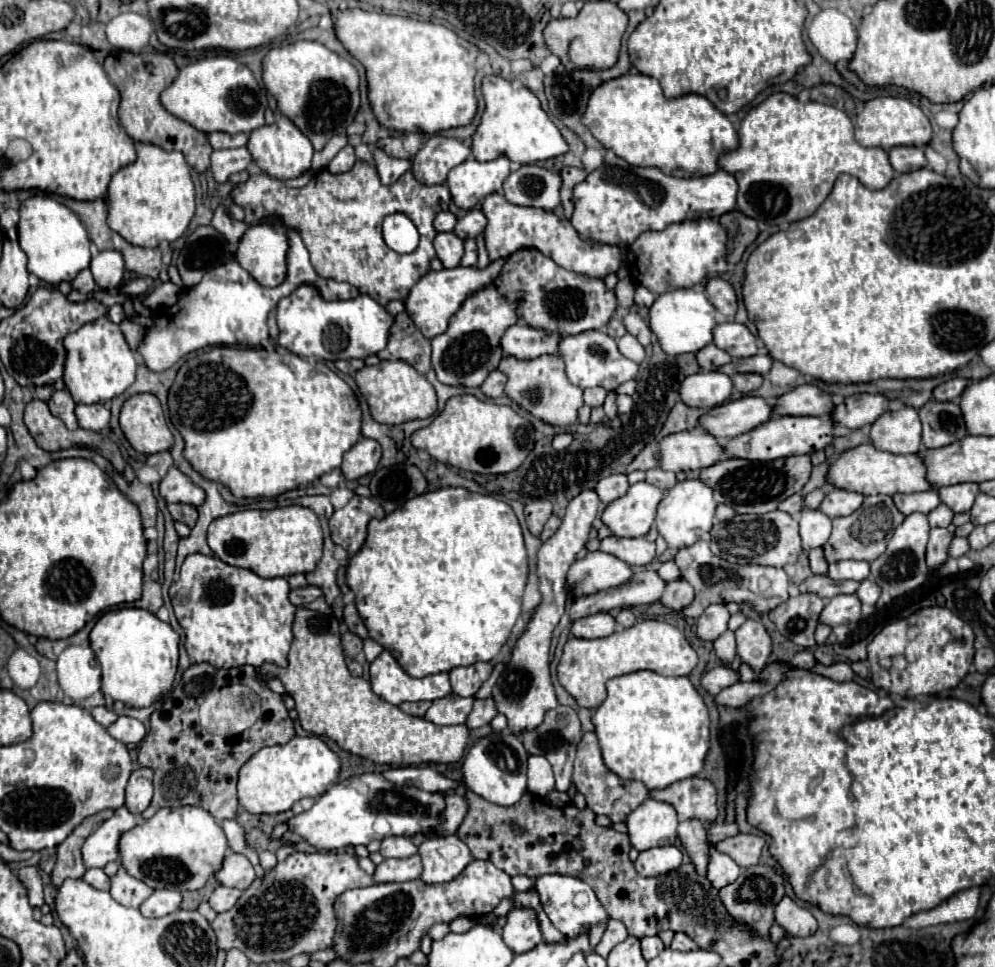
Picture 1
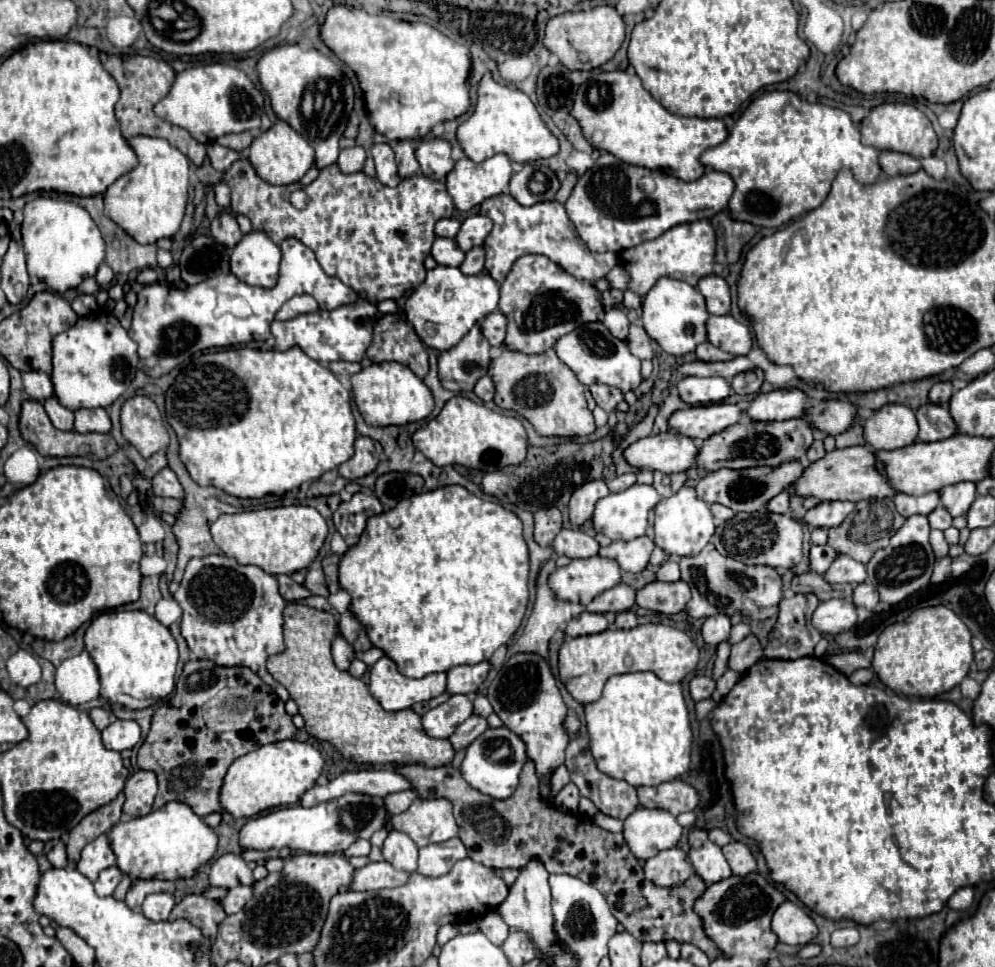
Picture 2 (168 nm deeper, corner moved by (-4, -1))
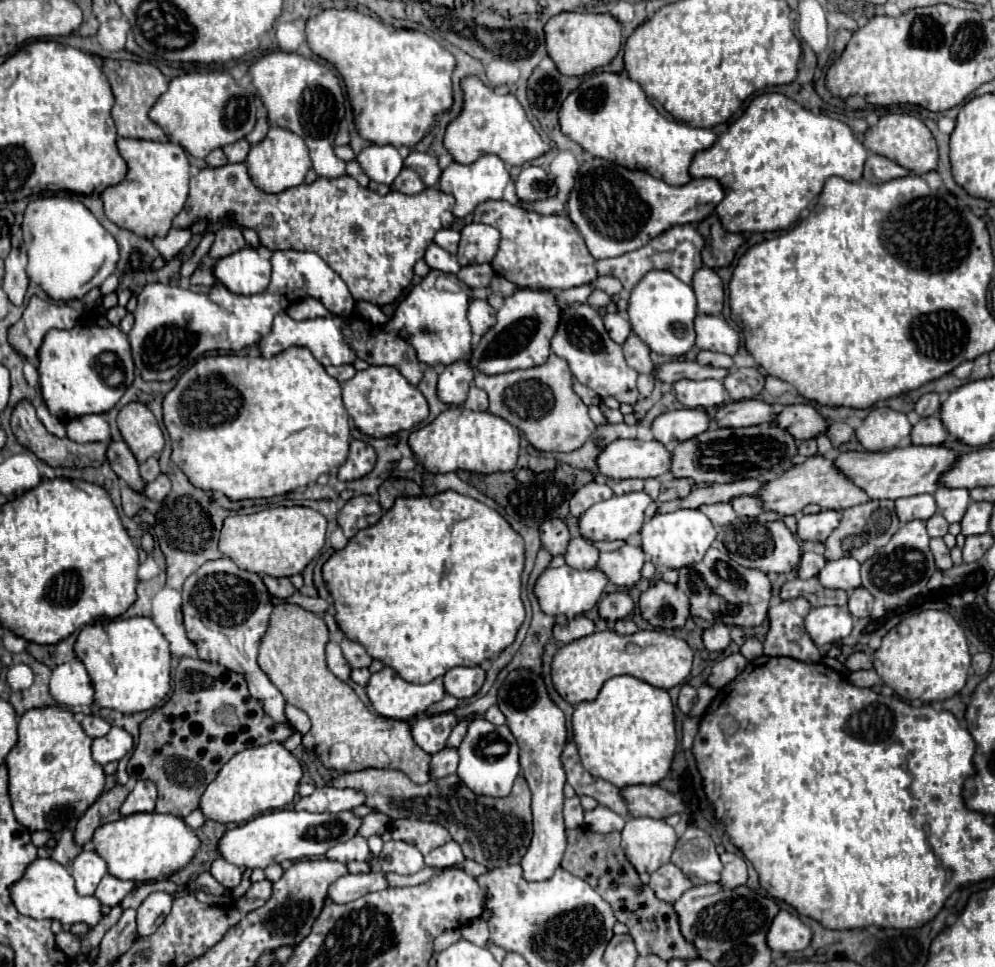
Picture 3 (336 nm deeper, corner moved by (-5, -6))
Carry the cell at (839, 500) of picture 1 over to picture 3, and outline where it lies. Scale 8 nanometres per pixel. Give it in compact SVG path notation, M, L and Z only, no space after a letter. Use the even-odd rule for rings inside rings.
M820 511L816 515L802 515L798 519L798 537L802 541L826 541L828 535L838 527L838 511Z

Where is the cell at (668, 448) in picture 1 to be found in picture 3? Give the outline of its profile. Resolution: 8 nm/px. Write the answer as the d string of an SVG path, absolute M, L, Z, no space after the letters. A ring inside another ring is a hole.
M644 425L639 427L639 440L616 439L608 443L606 447L602 447L596 461L598 461L600 473L610 479L632 479L632 477L648 479L648 477L658 477L670 471L670 451L664 445L658 445L650 428Z

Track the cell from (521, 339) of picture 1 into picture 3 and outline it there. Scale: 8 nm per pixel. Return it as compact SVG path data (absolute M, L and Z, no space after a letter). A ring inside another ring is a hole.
M470 299L468 305L468 321L472 325L472 333L482 337L482 333L486 333L486 329L490 329L494 325L494 317L496 317L496 309L488 305L488 301L484 299Z

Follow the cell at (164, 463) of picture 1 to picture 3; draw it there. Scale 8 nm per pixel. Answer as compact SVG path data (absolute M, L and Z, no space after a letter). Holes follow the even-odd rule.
M150 457L148 461L140 463L140 477L148 483L148 481L154 481L156 477L160 475L160 465L158 465L158 459L156 457Z

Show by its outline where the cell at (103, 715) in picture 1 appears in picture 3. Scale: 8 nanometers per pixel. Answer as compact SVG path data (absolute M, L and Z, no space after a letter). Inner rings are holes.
M86 715L80 725L82 725L84 733L86 733L90 739L102 737L102 735L106 735L106 733L110 731L110 723L104 721L102 717L94 717L94 715Z

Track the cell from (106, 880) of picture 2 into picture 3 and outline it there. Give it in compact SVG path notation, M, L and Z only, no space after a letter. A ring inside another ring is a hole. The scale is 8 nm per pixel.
M104 875L102 881L98 883L96 887L96 893L94 897L102 903L102 905L118 905L132 889L134 889L134 881L122 881L118 877L112 877L112 875Z

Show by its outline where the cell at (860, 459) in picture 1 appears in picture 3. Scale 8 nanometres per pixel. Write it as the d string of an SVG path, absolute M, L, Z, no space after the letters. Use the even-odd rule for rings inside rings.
M822 455L808 457L804 463L794 465L792 469L784 471L778 479L766 481L758 489L756 497L762 501L764 511L772 511L778 515L796 515L810 503L816 503L822 509L840 511L840 509L848 509L848 507L868 501L866 493L862 493L862 489L858 489L850 479L846 479L840 471L836 471L834 463Z

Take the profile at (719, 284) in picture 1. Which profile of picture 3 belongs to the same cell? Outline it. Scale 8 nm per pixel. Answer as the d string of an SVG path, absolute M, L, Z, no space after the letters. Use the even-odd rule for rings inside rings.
M700 267L694 273L692 289L696 293L696 309L704 315L718 315L724 305L724 287L722 279L708 267Z

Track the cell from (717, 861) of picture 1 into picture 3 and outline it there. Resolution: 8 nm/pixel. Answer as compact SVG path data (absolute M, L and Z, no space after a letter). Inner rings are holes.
M688 827L684 835L676 841L672 863L682 869L682 873L694 885L718 883L722 863L716 853L714 841L710 835L698 827Z

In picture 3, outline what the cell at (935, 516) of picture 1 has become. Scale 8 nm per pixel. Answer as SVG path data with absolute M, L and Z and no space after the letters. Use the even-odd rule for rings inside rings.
M938 511L926 521L926 527L928 527L930 537L944 537L948 533L948 521Z

